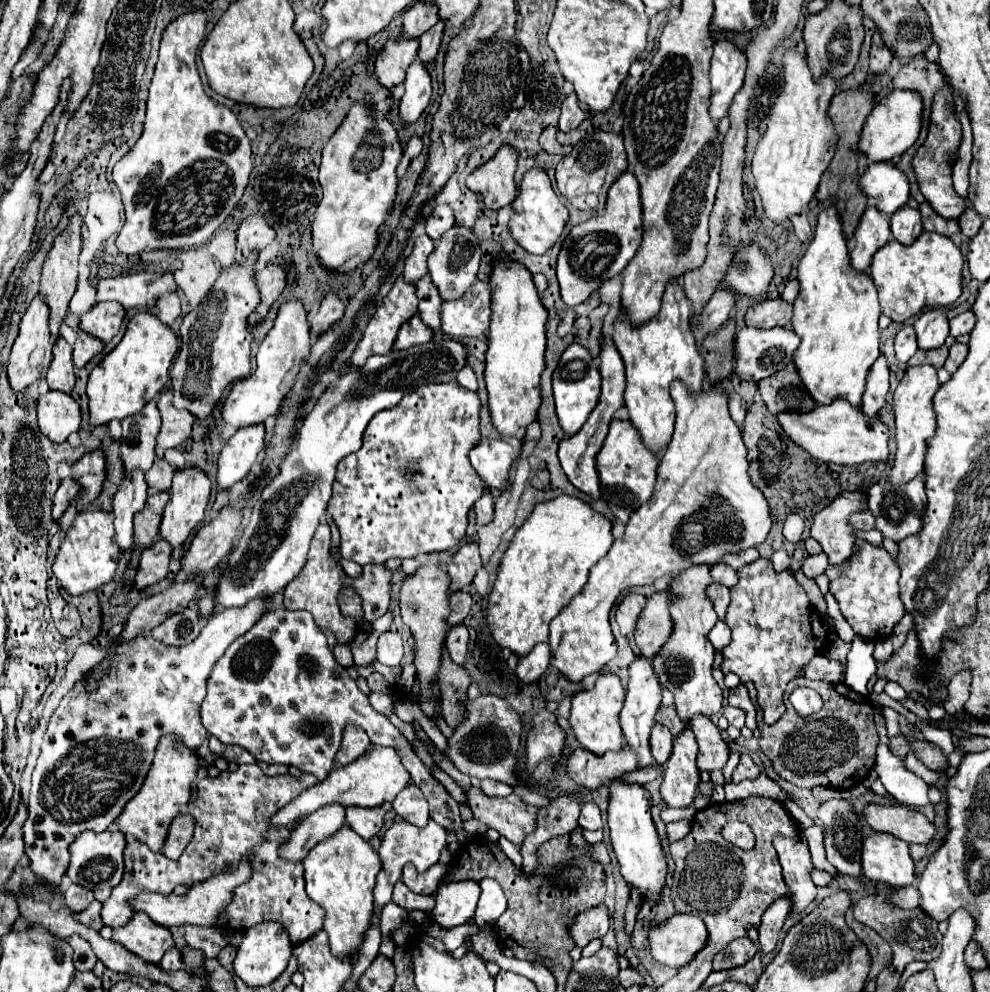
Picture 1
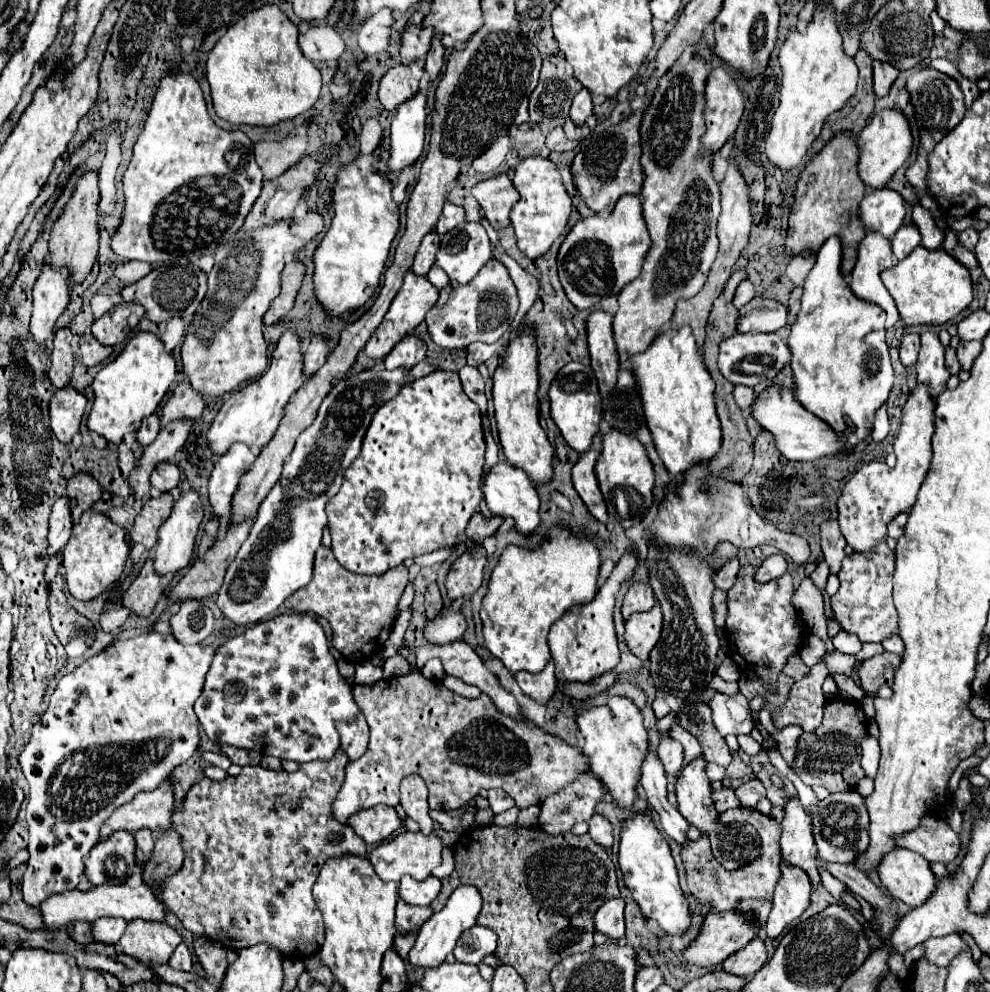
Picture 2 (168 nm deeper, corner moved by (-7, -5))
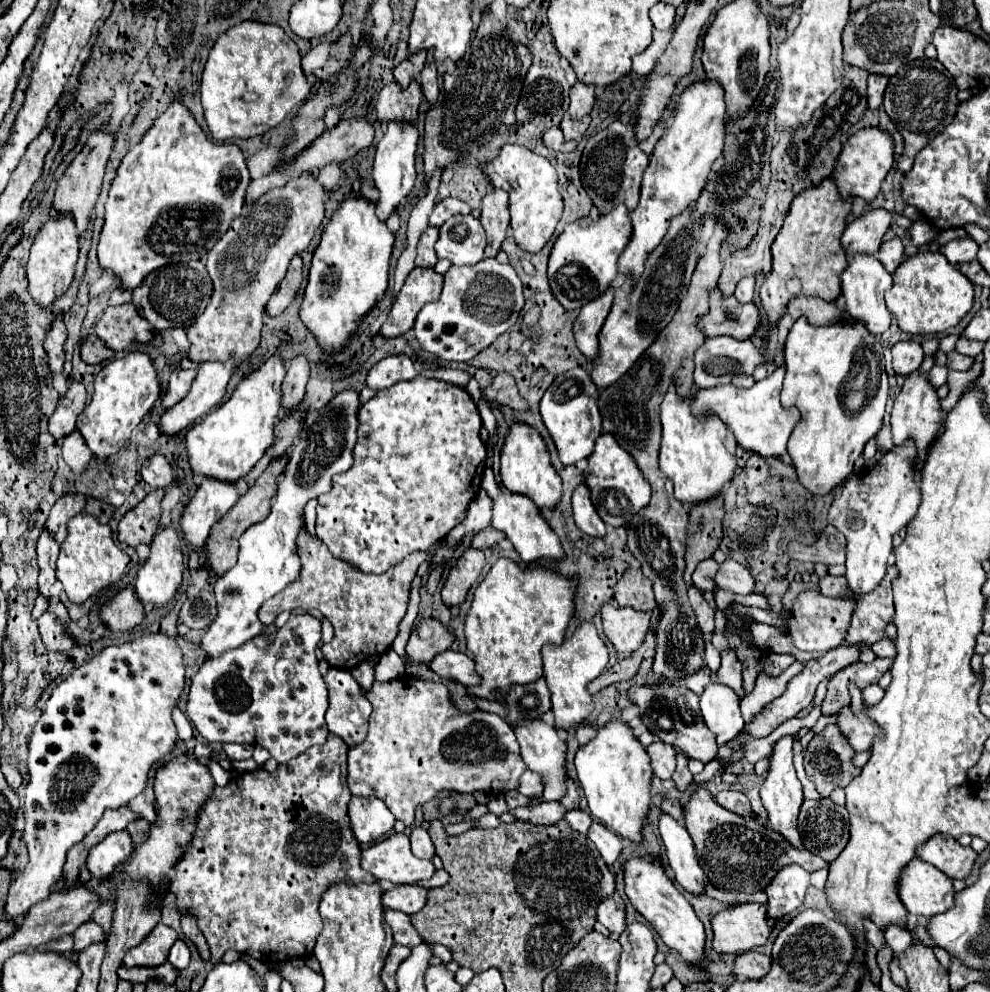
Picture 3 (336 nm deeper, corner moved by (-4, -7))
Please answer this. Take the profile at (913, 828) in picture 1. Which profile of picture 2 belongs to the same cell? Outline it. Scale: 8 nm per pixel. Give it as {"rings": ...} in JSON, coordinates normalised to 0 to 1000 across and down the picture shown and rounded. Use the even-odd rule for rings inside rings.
{"rings":[[[933,822],[925,836],[911,840],[903,846],[907,854],[921,856],[937,868],[958,870],[970,858],[968,842],[958,834],[958,830],[952,824],[943,824],[943,822],[937,824]]]}

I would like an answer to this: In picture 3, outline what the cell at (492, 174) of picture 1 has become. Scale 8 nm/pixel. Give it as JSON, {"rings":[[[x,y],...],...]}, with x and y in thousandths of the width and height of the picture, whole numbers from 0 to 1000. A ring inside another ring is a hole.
{"rings":[[[498,191],[494,197],[488,199],[484,223],[492,235],[490,259],[500,259],[506,253],[506,245],[510,243],[514,229],[514,211],[512,211],[510,193]]]}

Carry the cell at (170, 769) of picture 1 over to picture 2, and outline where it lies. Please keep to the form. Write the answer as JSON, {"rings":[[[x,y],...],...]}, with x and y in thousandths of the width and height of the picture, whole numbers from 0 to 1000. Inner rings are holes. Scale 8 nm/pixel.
{"rings":[[[172,785],[154,797],[139,799],[133,809],[117,816],[117,820],[103,832],[103,846],[115,838],[137,840],[141,836],[170,836],[174,832],[176,809],[176,789]]]}

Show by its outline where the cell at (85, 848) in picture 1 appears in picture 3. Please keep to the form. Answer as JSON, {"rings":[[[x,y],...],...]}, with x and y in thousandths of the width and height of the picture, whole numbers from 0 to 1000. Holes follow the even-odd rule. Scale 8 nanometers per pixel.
{"rings":[[[116,838],[92,856],[92,860],[88,864],[88,876],[98,886],[110,884],[114,880],[116,872],[130,864],[132,856],[134,856],[132,842],[128,838]]]}

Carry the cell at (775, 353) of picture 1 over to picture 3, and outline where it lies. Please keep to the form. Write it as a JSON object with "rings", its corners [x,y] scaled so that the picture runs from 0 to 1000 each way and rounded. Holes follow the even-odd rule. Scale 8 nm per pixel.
{"rings":[[[714,340],[712,346],[702,354],[702,388],[706,392],[738,386],[742,376],[761,376],[765,368],[773,366],[767,350],[757,342],[744,344],[740,340]]]}

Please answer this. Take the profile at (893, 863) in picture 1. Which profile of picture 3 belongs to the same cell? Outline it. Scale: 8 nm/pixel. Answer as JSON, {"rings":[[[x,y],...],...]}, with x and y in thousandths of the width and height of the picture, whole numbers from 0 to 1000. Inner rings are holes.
{"rings":[[[922,866],[910,880],[908,902],[920,922],[942,924],[965,912],[963,888],[930,866]]]}

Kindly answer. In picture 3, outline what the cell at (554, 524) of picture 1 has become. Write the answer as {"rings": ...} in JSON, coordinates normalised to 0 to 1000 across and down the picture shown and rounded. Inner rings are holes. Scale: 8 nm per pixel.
{"rings":[[[504,564],[480,594],[476,612],[470,622],[472,654],[480,660],[480,676],[486,682],[486,689],[482,693],[472,693],[472,703],[500,707],[500,701],[504,699],[506,703],[510,703],[516,691],[534,691],[542,686],[548,680],[546,652],[553,648],[569,648],[569,638],[579,622],[579,600],[581,586],[571,584],[565,578],[551,576],[546,572],[528,576],[520,566]]]}

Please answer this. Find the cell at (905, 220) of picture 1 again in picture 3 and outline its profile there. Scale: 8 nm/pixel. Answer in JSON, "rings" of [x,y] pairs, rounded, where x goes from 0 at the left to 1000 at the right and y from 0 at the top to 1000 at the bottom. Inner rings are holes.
{"rings":[[[908,239],[892,245],[890,251],[888,251],[888,255],[886,255],[886,261],[892,265],[892,269],[894,269],[898,275],[902,275],[902,273],[908,269],[910,259],[912,259],[912,245],[910,245]]]}

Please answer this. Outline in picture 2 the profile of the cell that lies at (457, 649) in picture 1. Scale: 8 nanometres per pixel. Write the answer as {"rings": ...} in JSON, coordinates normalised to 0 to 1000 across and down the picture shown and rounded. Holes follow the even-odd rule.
{"rings":[[[465,644],[465,646],[457,646],[457,648],[448,650],[448,652],[444,652],[444,650],[426,650],[424,654],[420,654],[420,670],[422,670],[424,674],[426,674],[430,666],[436,664],[436,662],[446,664],[446,670],[448,670],[451,680],[463,682],[463,684],[467,684],[467,686],[473,689],[473,691],[485,693],[487,699],[491,699],[491,701],[501,709],[501,713],[507,715],[507,719],[511,719],[511,721],[515,721],[515,723],[519,723],[519,725],[529,725],[529,721],[525,719],[525,713],[523,713],[519,701],[505,693],[503,682],[501,682],[499,678],[495,678],[495,676],[489,672],[489,666],[485,664],[485,660],[483,660],[471,646],[467,646],[467,644]]]}

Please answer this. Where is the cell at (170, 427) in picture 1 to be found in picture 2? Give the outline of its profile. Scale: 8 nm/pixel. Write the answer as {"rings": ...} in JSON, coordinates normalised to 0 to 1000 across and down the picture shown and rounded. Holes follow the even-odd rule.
{"rings":[[[184,384],[176,390],[174,398],[164,410],[164,420],[162,420],[164,430],[182,422],[198,424],[200,420],[204,420],[204,414],[206,414],[206,400],[202,400],[202,396],[194,396],[190,384]]]}

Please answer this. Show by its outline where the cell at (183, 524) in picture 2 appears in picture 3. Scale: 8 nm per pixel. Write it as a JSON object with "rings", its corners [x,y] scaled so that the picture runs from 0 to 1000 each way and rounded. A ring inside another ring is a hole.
{"rings":[[[173,531],[171,533],[163,533],[153,545],[153,559],[151,559],[151,564],[138,576],[136,600],[151,614],[167,612],[175,604],[175,600],[179,598],[179,594],[183,590],[183,582],[185,582],[185,559],[183,559],[181,537],[175,535]]]}

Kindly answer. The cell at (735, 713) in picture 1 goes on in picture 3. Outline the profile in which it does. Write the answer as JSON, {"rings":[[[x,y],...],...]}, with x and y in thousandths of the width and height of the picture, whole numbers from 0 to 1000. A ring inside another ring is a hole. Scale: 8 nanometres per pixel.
{"rings":[[[716,689],[706,703],[706,713],[712,733],[724,743],[724,751],[742,745],[753,733],[746,717],[746,703],[734,691]]]}

